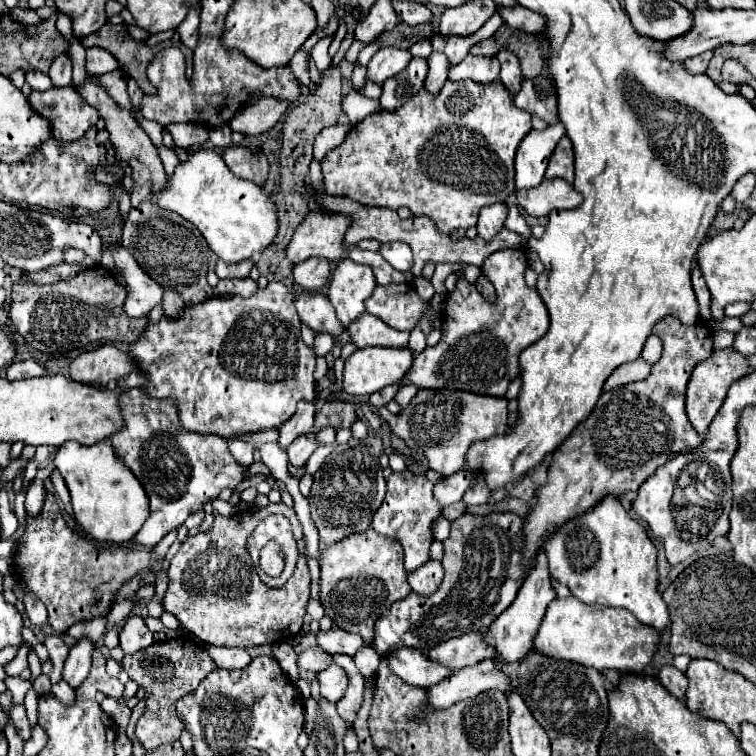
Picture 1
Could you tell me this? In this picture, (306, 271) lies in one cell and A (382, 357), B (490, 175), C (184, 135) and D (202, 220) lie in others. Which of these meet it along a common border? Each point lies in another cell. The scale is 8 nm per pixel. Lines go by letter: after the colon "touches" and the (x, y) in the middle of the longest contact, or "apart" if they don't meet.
A: apart
B: apart
C: apart
D: apart

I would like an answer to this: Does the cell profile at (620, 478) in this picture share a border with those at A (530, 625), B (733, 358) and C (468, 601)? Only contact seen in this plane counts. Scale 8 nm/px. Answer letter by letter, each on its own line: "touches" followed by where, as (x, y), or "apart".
A: touches (537, 554)
B: touches (685, 393)
C: touches (522, 545)

